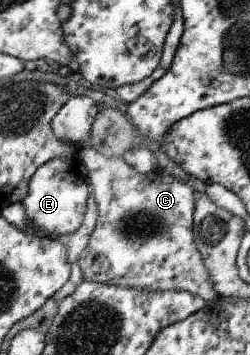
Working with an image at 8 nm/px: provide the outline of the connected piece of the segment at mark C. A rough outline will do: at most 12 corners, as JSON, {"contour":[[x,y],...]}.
{"contour":[[77,152],[99,207],[84,281],[220,297],[194,189]]}

